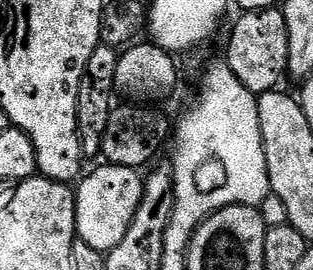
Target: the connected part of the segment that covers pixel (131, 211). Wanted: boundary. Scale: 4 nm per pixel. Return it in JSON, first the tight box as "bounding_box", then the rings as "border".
{"bounding_box":[75,162,145,254],"border":[[[108,162],[102,163],[102,168],[97,168],[93,173],[82,175],[79,183],[75,188],[75,195],[77,197],[77,240],[85,243],[95,252],[107,254],[111,250],[115,250],[115,246],[119,246],[119,242],[123,242],[123,238],[127,238],[127,230],[131,230],[131,222],[135,218],[135,214],[139,210],[141,205],[141,199],[145,193],[145,180],[143,179],[142,173],[136,168],[127,168],[125,166],[119,166],[118,164],[110,164]]]}

